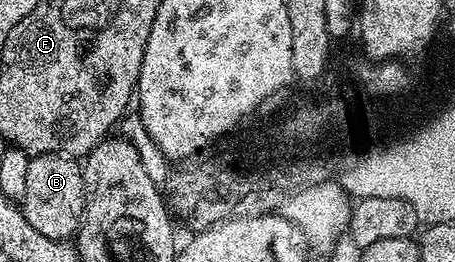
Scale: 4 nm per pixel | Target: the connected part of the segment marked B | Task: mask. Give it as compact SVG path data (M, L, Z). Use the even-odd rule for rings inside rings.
M62 153L30 157L21 207L26 221L39 234L60 242L70 239L78 231L85 201L87 192L84 189L82 165L74 157Z

